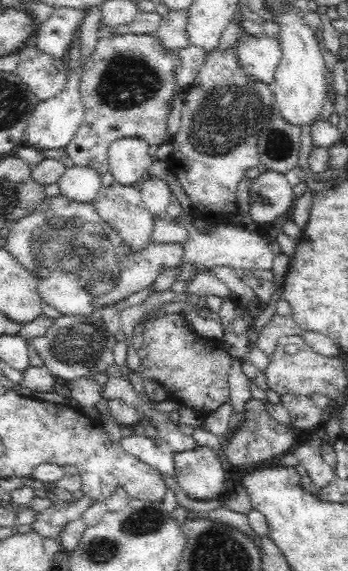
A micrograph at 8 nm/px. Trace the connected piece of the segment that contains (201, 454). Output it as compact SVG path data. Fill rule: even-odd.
M197 445L174 455L176 483L191 499L213 500L223 496L227 464L210 447Z

